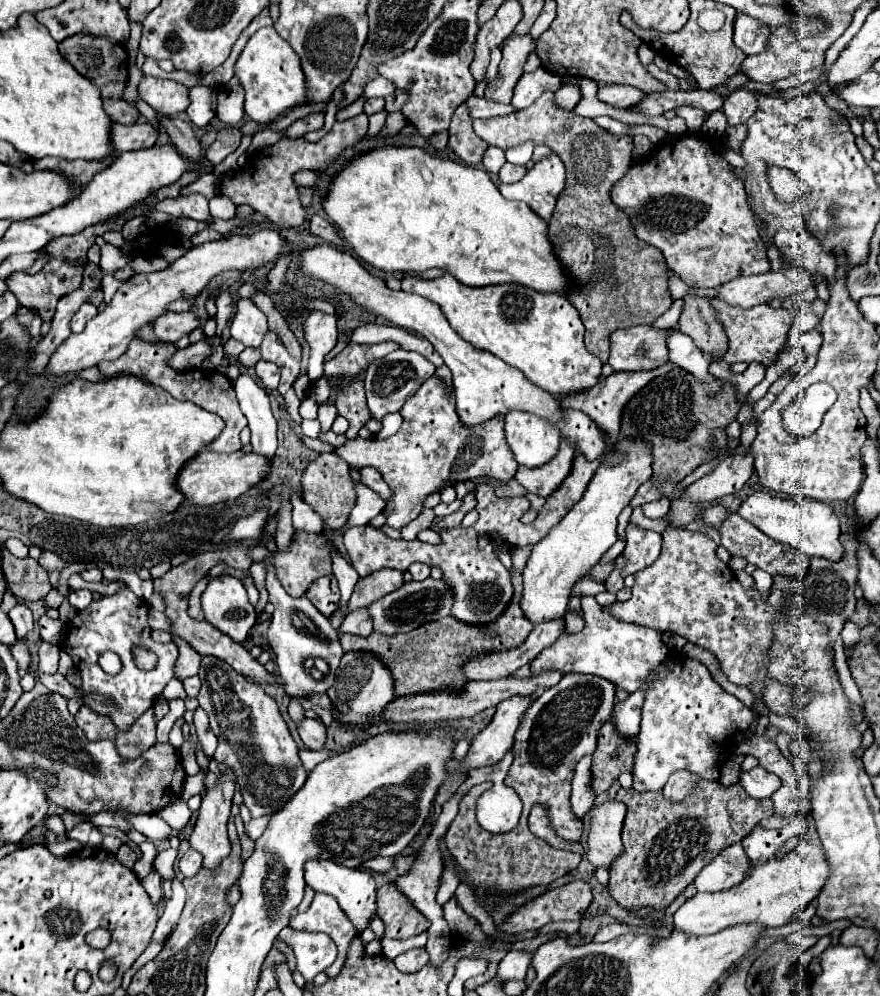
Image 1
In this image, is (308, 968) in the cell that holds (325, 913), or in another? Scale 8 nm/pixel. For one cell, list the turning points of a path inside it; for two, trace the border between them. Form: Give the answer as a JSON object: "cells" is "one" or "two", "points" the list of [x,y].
{"cells":"two","points":[[288,925],[296,931],[322,932],[331,937],[331,940],[333,940],[337,947],[337,957],[332,966],[329,966],[325,972]]}

